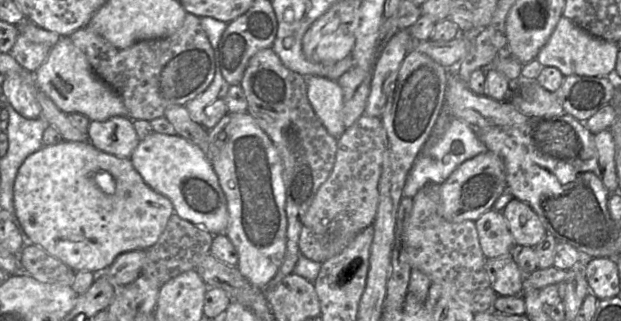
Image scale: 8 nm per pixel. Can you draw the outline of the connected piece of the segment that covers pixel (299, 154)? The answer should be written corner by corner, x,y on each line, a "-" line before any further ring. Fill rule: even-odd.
271,48
254,54
239,86
247,102
247,112
276,147
284,169
287,218
286,250
281,267
264,289
272,288
293,273
299,257
299,236
306,212
320,185
329,176
335,162
337,139
328,133
316,116
307,97
306,79
283,65

